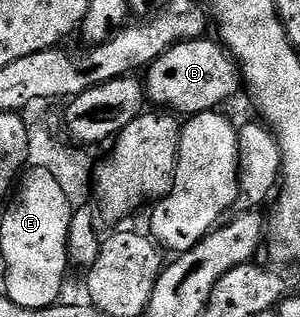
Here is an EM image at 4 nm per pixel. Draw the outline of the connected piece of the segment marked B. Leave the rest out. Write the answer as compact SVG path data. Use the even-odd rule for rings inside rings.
M200 39L182 41L165 51L145 70L145 97L152 106L162 107L175 115L210 113L223 107L223 104L241 89L241 70L234 57L223 48L218 40Z

